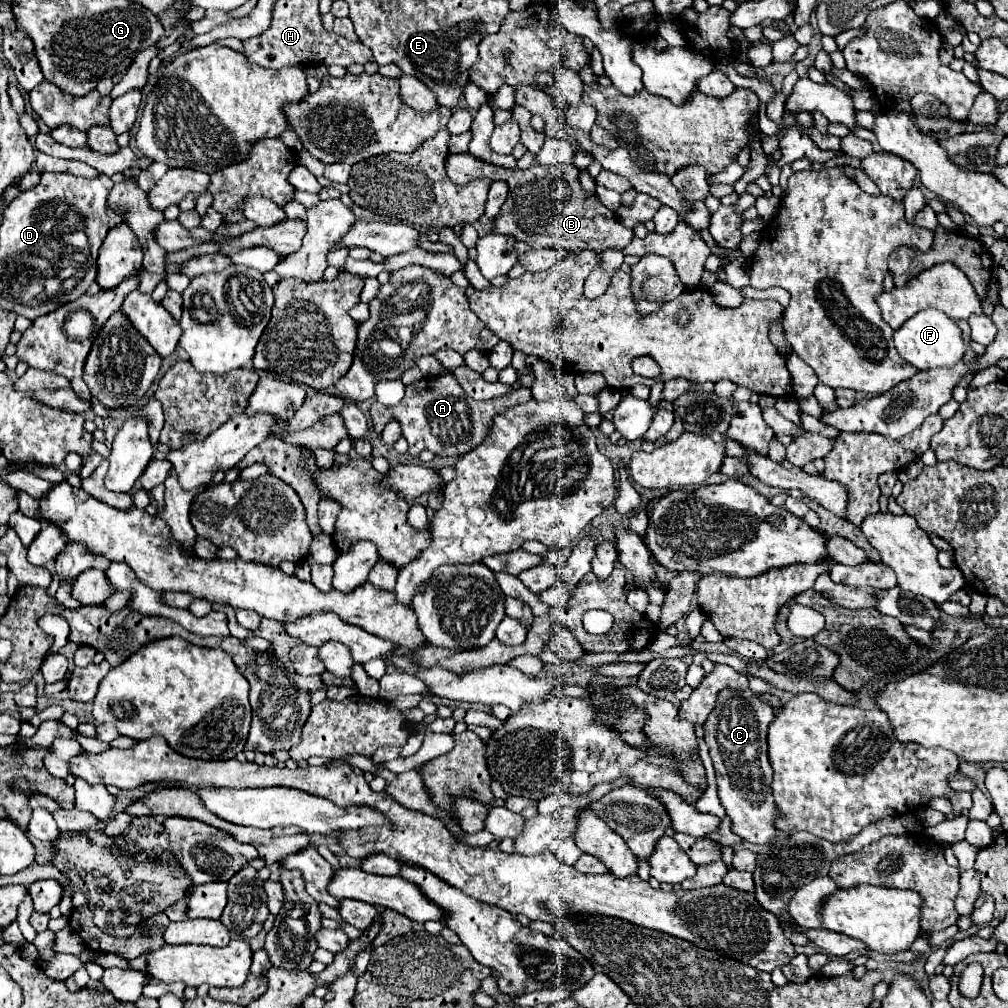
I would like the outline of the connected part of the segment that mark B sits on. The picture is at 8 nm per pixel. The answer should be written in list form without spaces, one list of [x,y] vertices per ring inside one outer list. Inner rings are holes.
[[[471,153],[463,155],[449,155],[447,175],[453,183],[465,186],[473,179],[503,179],[509,185],[507,201],[503,203],[501,211],[495,217],[495,233],[511,235],[517,241],[527,241],[533,249],[541,247],[561,247],[561,249],[593,249],[593,251],[607,251],[607,249],[623,249],[631,237],[633,229],[627,229],[617,221],[617,215],[607,209],[595,193],[585,193],[579,187],[579,169],[575,165],[533,165],[525,171],[521,169],[503,169],[471,157]]]

